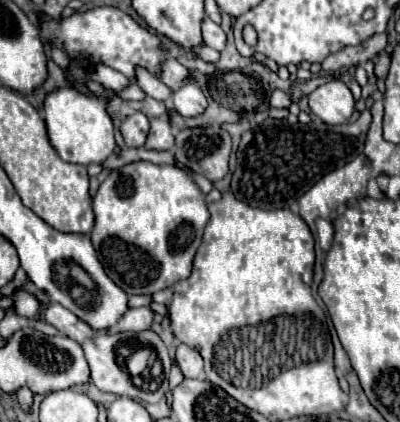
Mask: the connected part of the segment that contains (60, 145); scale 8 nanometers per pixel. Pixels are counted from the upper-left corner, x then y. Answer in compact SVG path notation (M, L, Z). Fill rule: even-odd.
M59 86L45 96L45 124L47 136L61 160L71 164L103 164L115 150L115 126L111 114L107 112L109 96L85 94L75 86Z

